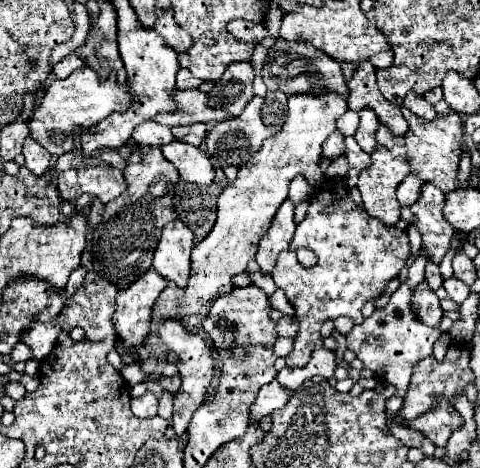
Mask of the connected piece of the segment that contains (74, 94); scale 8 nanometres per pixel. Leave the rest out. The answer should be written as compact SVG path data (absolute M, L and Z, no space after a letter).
M78 68L66 80L54 80L50 88L46 88L44 100L40 108L34 112L34 120L30 122L30 136L38 140L50 154L62 156L74 150L74 128L90 128L96 122L104 120L112 112L126 112L134 102L130 88L118 84L116 72L110 72L106 80L102 80L92 68Z

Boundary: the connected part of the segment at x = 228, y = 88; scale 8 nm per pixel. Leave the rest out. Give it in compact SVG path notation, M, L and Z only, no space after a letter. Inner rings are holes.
M234 62L226 68L226 74L214 84L214 88L206 94L208 106L218 110L226 110L230 116L240 114L246 102L254 96L252 92L254 68L250 62Z

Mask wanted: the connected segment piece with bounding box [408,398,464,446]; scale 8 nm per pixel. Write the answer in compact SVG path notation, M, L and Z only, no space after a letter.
M444 398L442 402L436 404L436 408L430 408L428 412L424 412L416 420L412 420L408 426L414 428L414 430L424 432L426 438L430 442L434 442L436 446L446 446L450 434L456 428L460 428L462 424L464 424L462 416Z

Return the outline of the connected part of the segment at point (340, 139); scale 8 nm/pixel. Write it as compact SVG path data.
M334 132L330 134L330 138L324 142L324 158L334 158L334 152L342 152L344 150L344 134L342 132Z

